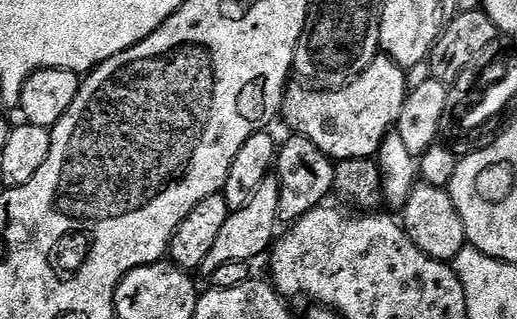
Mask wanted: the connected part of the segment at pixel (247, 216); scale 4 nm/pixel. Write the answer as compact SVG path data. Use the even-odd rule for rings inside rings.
M270 175L259 183L255 195L243 203L243 207L232 210L223 223L218 237L215 238L215 247L203 259L200 272L211 275L217 268L223 267L223 263L239 263L240 261L256 262L256 257L264 258L268 254L275 238L278 236L279 228L279 199L281 198L281 182L276 176Z

